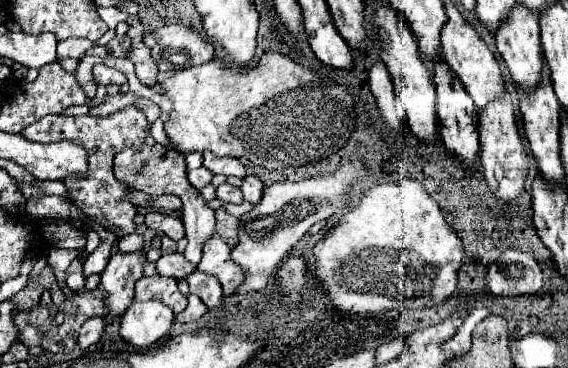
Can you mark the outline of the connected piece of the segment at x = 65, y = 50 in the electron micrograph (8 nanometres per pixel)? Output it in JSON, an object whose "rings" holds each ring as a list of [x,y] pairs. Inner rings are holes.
{"rings":[[[71,37],[71,39],[65,39],[59,43],[57,47],[57,57],[83,57],[87,53],[87,49],[95,47],[93,41],[89,39],[77,39],[77,37]]]}

